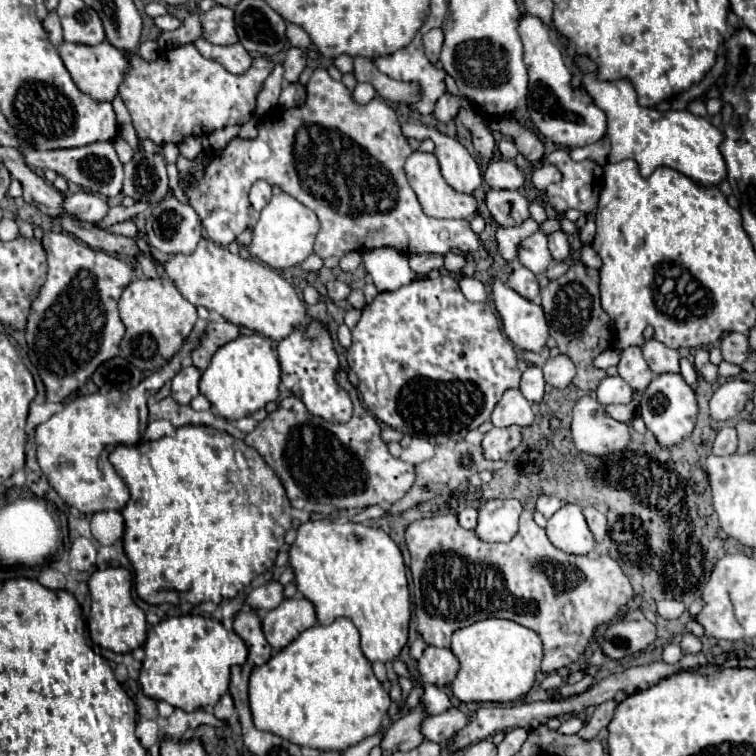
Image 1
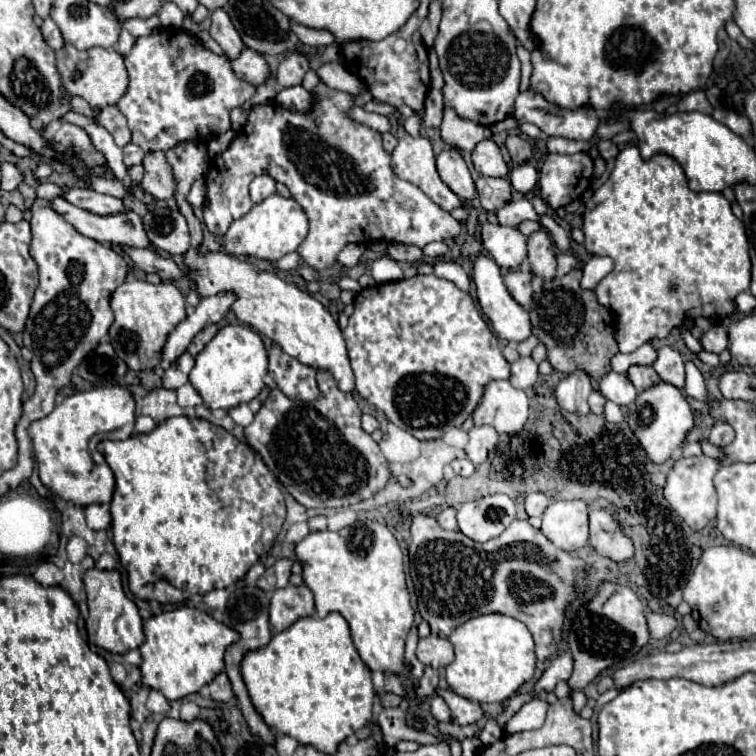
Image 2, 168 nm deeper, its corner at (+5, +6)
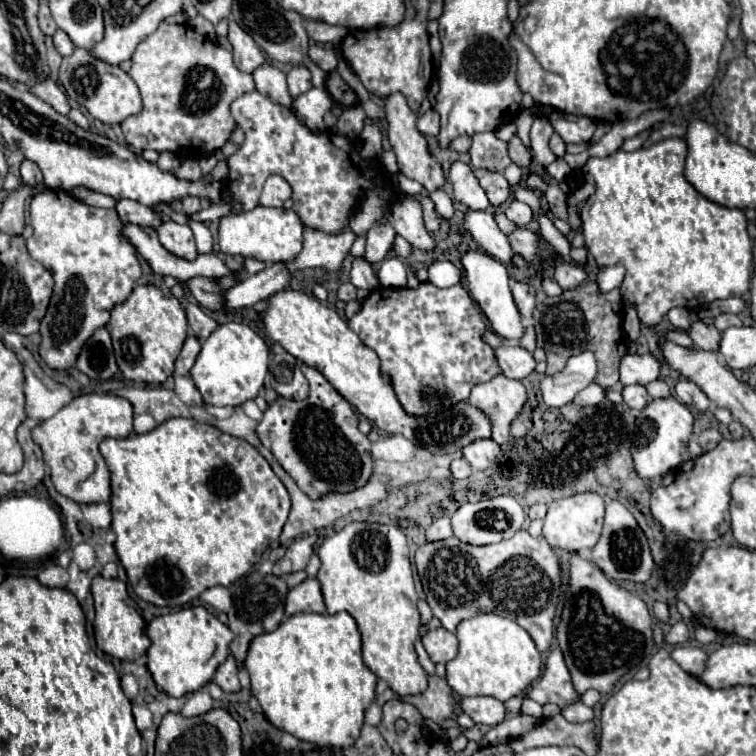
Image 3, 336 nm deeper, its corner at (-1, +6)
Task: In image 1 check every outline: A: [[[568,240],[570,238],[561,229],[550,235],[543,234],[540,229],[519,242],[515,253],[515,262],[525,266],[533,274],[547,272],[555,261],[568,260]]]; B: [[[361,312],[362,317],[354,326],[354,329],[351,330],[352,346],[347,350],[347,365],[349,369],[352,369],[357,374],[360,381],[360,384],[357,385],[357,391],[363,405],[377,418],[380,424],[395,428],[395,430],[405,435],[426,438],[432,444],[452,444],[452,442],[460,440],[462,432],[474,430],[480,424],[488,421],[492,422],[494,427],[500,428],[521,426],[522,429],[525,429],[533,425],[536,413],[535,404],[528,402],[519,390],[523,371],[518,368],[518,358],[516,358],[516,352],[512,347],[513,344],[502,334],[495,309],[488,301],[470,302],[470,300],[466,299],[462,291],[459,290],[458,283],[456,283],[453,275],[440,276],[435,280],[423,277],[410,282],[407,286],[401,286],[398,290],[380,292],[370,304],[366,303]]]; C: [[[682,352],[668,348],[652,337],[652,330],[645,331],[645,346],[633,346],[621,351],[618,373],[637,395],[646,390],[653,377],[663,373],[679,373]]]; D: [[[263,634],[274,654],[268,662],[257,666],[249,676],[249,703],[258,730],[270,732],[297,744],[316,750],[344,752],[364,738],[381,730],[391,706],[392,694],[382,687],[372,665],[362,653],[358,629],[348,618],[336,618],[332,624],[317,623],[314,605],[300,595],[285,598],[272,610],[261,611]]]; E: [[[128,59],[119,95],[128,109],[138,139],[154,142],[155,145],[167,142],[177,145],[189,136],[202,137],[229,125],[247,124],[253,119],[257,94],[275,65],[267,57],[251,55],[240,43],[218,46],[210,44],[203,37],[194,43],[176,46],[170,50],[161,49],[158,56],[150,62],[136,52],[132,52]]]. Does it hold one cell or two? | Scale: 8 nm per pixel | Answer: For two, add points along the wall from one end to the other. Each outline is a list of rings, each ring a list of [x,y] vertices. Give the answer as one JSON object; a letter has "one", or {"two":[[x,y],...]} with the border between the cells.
{"A":{"two":[[547,235],[547,250],[555,260]]},"B":{"two":[[518,389],[509,388],[498,398],[490,414],[489,421]]},"C":{"two":[[641,347],[641,354],[654,375]]},"D":{"two":[[317,623],[303,629],[285,646],[274,653]]},"E":{"two":[[194,43],[205,57],[221,63],[232,73],[246,71],[254,56]]}}

